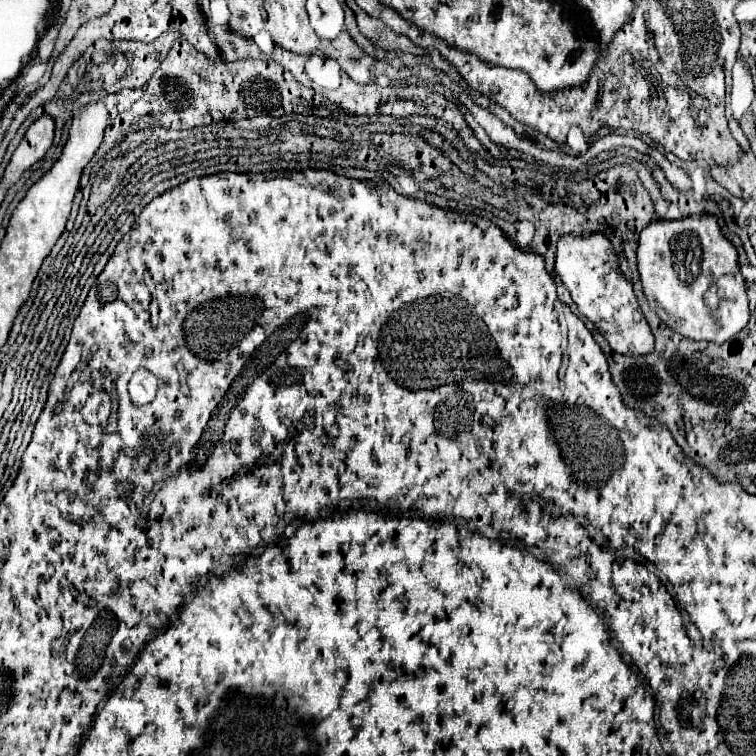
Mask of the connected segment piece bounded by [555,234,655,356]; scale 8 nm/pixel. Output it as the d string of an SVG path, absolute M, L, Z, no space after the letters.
M599 234L589 238L563 236L557 244L555 272L561 278L563 286L569 290L579 312L595 324L595 328L605 336L609 346L623 356L647 356L653 352L653 334L651 328L639 310L637 298L629 280L621 274L619 258L615 256L609 240Z

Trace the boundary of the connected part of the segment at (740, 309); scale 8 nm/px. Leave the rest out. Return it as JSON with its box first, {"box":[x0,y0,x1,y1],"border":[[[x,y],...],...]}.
{"box":[637,216,747,344],"border":[[[715,216],[651,222],[639,238],[637,270],[651,308],[655,312],[661,308],[675,320],[685,338],[723,344],[747,326],[747,286],[739,272],[737,250],[723,238]]]}

